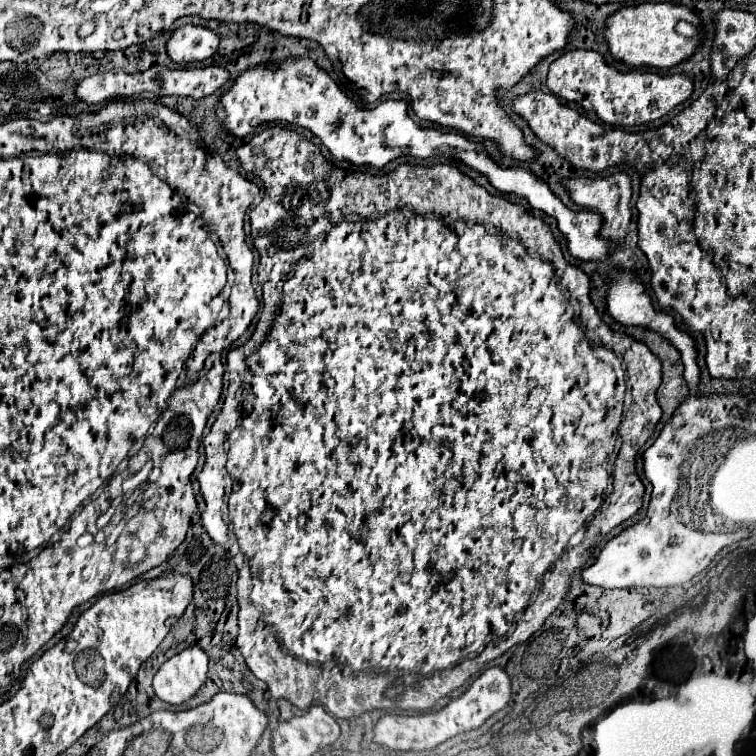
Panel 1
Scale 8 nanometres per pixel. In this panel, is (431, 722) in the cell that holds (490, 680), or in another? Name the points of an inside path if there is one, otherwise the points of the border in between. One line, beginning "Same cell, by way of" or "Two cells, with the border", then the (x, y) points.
Same cell, by way of (476, 685), (458, 706)

